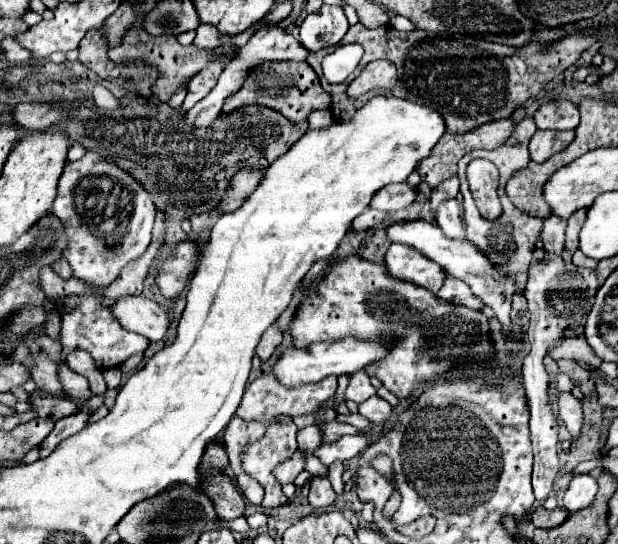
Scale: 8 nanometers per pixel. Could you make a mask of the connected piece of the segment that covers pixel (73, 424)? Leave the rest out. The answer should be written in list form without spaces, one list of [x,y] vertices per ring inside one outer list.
[[[78,411],[74,415],[68,415],[64,419],[58,419],[54,431],[40,445],[40,457],[48,457],[48,453],[52,453],[64,439],[68,439],[70,435],[80,433],[88,425],[88,417],[90,415],[86,411]]]

